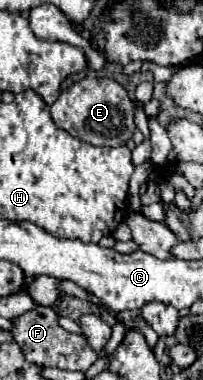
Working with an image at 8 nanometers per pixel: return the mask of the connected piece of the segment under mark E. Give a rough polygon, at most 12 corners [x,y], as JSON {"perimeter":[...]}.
{"perimeter":[[82,78],[50,106],[92,146],[124,146],[136,106],[112,78]]}

